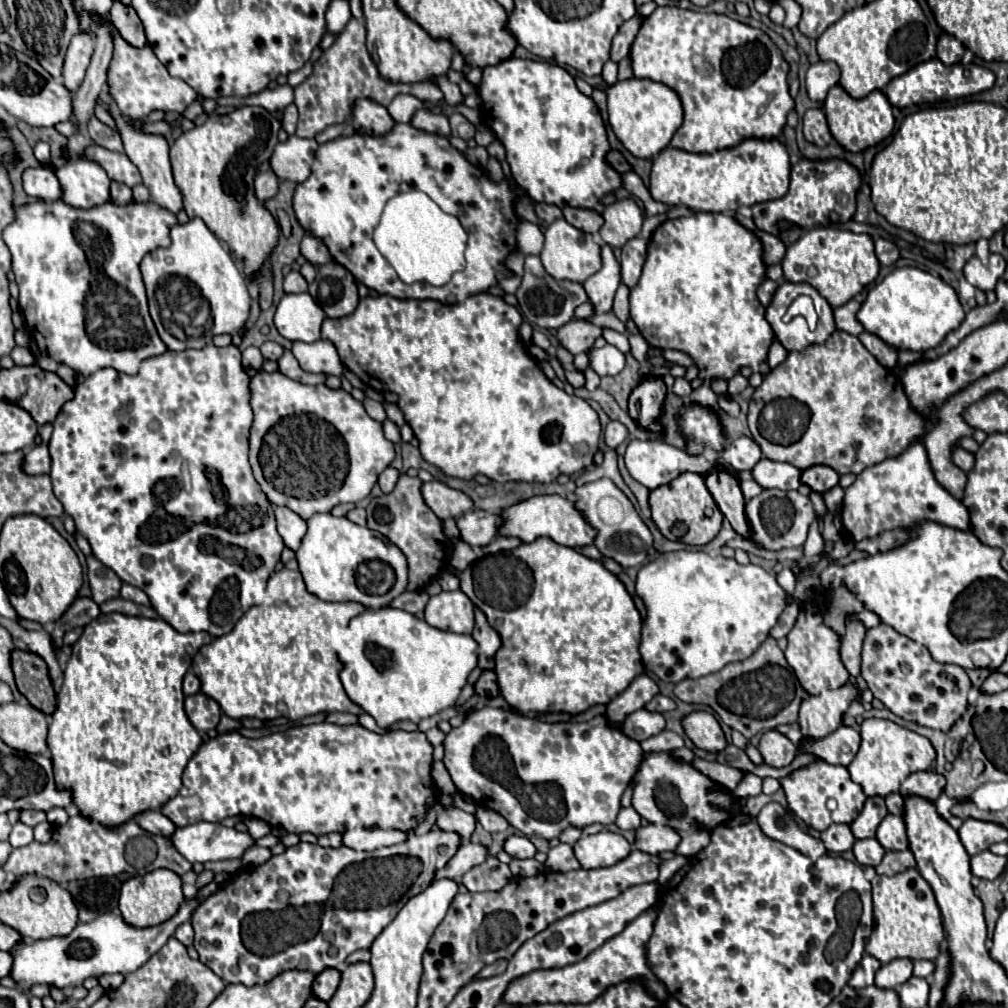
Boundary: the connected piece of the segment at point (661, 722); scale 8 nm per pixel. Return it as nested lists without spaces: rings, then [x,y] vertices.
[[[645,708],[629,714],[621,724],[623,734],[627,734],[629,738],[633,738],[637,742],[643,742],[643,740],[659,734],[663,728],[665,728],[665,718],[659,712],[649,712]]]

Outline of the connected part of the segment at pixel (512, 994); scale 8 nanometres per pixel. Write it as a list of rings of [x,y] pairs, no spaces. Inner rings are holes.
[[[649,908],[643,914],[639,914],[635,920],[631,920],[623,932],[609,938],[603,946],[595,948],[581,964],[569,964],[563,968],[549,968],[549,970],[533,970],[529,974],[523,974],[521,978],[513,980],[507,990],[501,996],[501,1002],[505,1004],[535,1004],[535,1002],[577,1002],[587,1004],[595,1000],[607,986],[615,982],[623,982],[627,978],[639,978],[651,994],[655,994],[659,1000],[667,1000],[669,992],[665,984],[653,974],[653,970],[647,966],[647,940],[653,934],[653,924],[657,920],[657,908]]]

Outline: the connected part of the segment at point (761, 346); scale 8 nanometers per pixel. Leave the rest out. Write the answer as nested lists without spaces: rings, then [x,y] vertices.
[[[693,212],[691,216],[683,216],[683,218],[675,218],[675,220],[665,220],[651,234],[651,240],[649,240],[649,246],[647,246],[647,260],[643,264],[643,272],[641,272],[639,284],[629,294],[631,318],[633,318],[633,322],[637,324],[641,336],[647,340],[647,344],[651,348],[659,348],[659,350],[671,348],[671,350],[681,350],[681,352],[689,354],[693,358],[695,366],[699,368],[699,378],[703,380],[705,386],[711,386],[711,382],[719,380],[719,378],[721,380],[729,380],[735,374],[739,374],[739,370],[745,368],[745,366],[763,364],[767,360],[769,346],[775,342],[775,334],[773,334],[769,322],[765,320],[765,306],[757,298],[757,288],[767,278],[765,270],[767,268],[765,268],[765,262],[763,262],[763,244],[761,244],[761,240],[757,238],[755,232],[747,230],[733,216],[729,216],[729,214],[713,214],[713,212]]]

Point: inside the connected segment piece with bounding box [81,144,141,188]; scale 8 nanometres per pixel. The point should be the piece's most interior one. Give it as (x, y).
(118, 167)

